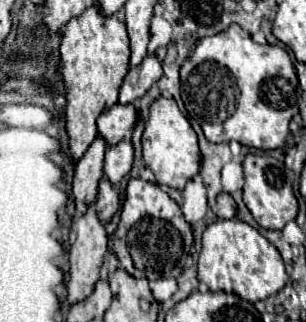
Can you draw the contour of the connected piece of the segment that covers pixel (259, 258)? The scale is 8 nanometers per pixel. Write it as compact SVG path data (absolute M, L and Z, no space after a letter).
M217 219L203 233L197 279L211 291L237 293L241 299L255 303L281 291L287 283L287 273L279 251L257 229L239 219Z

